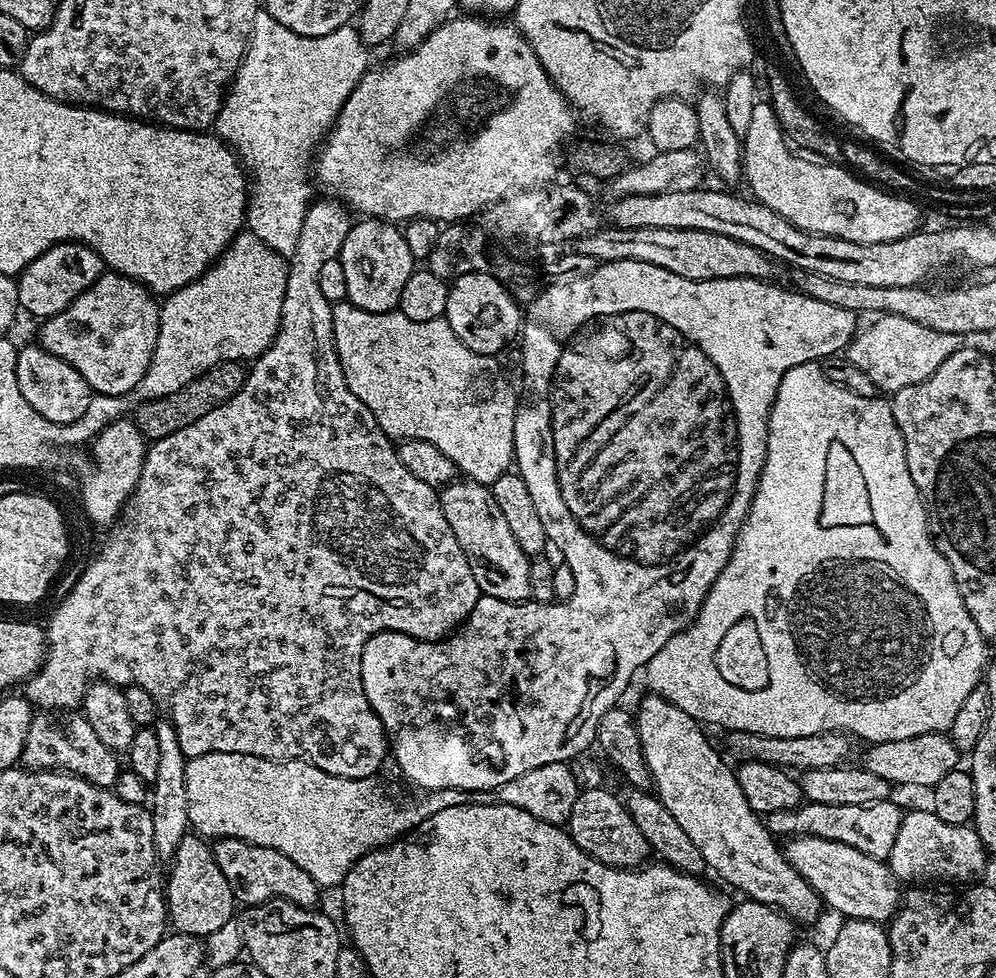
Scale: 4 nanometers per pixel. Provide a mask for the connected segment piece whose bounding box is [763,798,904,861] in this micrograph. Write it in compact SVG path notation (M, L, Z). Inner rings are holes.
M879 800L866 806L822 806L804 802L798 808L767 813L763 821L769 832L777 838L826 838L830 842L854 846L854 850L862 850L862 854L870 854L870 858L875 860L887 861L890 850L894 850L894 838L898 838L898 826L902 826L904 817L902 808L899 808L894 800Z

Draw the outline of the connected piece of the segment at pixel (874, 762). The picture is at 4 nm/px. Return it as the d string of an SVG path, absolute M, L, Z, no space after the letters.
M943 732L918 734L914 738L898 738L898 742L882 742L868 744L865 747L862 767L870 774L878 774L878 778L886 778L890 786L905 784L908 788L924 788L931 790L935 784L942 782L946 774L957 771L962 753L957 750L951 735Z

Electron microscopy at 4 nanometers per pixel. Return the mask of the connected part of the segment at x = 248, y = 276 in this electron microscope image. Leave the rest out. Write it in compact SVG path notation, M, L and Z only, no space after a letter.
M241 230L228 243L228 249L214 264L194 282L182 286L176 292L163 297L160 304L160 325L156 349L150 358L148 369L131 392L136 402L166 398L177 394L190 382L198 380L208 369L224 361L252 362L276 339L280 331L280 307L286 290L288 266L285 257L279 256L266 246L255 234Z

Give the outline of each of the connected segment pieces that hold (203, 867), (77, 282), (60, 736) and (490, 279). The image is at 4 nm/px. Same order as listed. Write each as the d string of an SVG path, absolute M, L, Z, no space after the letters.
M196 834L184 836L182 842L178 842L170 867L166 872L166 916L177 933L206 938L221 926L233 923L230 882L222 878L222 870L218 870L218 862L214 862L207 839Z
M69 242L50 246L34 262L20 271L16 280L21 308L30 311L34 317L47 318L66 310L74 298L81 296L105 271L103 260L93 248L86 244Z
M36 714L30 722L30 734L26 734L26 746L20 755L20 764L23 767L41 772L54 772L67 770L73 776L81 776L86 782L90 782L99 788L112 788L118 774L122 771L122 764L118 761L117 753L111 752L101 740L98 734L90 726L90 722L82 714Z
M471 272L462 274L451 281L446 298L446 310L443 319L447 320L450 330L460 339L470 350L474 350L483 356L496 356L512 340L512 335L519 333L522 328L522 308L504 288L503 282L494 278L489 272Z

